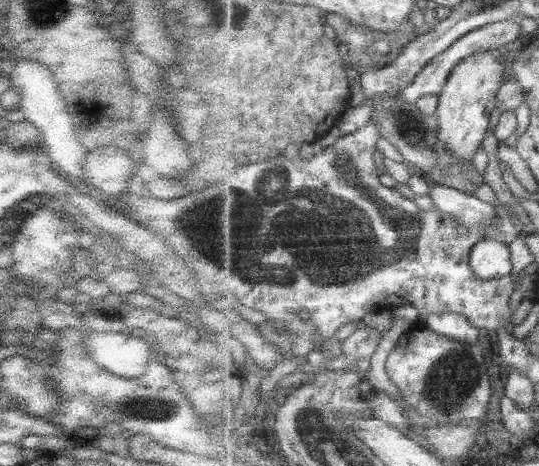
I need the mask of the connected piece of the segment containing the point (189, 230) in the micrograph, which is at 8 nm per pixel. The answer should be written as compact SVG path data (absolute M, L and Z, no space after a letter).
M374 116L373 121L365 128L340 137L333 145L326 147L324 151L312 159L287 159L282 157L272 159L267 164L249 164L249 166L241 166L241 168L237 166L231 168L231 170L210 172L203 177L203 183L199 189L194 189L194 192L187 192L181 198L168 201L159 200L159 198L151 195L137 196L129 190L115 196L112 204L108 201L107 196L103 196L103 198L105 198L107 205L115 207L123 215L129 215L135 221L147 225L149 229L156 230L157 235L165 239L175 249L175 253L179 253L185 259L185 264L196 269L201 286L212 290L214 286L221 285L221 290L216 294L217 298L237 303L239 308L247 311L254 318L283 320L285 326L289 328L288 334L290 336L301 336L307 339L316 338L320 341L336 337L345 324L363 321L367 314L383 310L385 306L393 306L393 304L397 307L403 306L403 304L413 304L422 316L451 310L468 317L479 329L486 328L487 330L498 331L500 328L505 328L509 332L513 332L513 329L517 327L511 322L516 310L511 307L511 296L517 290L515 277L509 275L501 280L485 280L477 276L472 267L473 249L477 243L485 239L485 230L469 229L455 220L451 214L441 212L437 208L430 211L422 210L417 206L417 202L405 198L396 188L385 186L381 182L379 164L375 163L375 154L377 154L379 140L382 137L381 127L377 125L377 119Z

